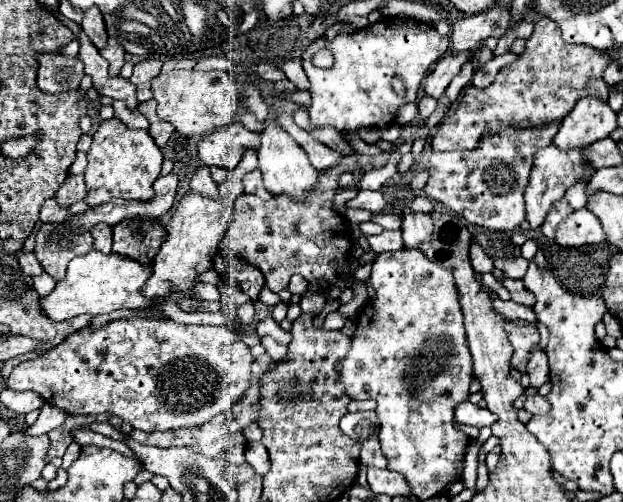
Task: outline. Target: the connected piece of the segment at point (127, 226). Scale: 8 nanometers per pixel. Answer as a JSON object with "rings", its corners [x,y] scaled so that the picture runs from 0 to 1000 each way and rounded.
{"rings":[[[209,436],[183,448],[183,504],[212,512],[215,520],[247,520],[263,480],[263,456],[250,440]]]}

